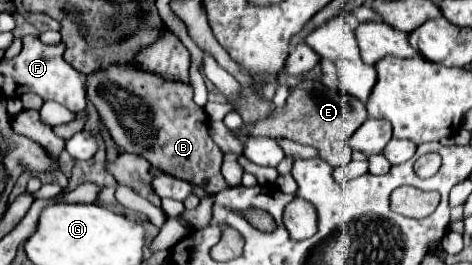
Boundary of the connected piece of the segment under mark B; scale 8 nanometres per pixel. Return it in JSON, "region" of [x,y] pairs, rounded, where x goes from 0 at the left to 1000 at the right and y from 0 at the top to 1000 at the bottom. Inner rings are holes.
{"region":[[[239,242],[227,264],[184,279],[184,370],[206,408],[235,521],[261,574],[303,589],[320,626],[371,672],[426,702],[439,732],[481,709],[468,664],[472,574],[443,513],[443,445],[409,385],[409,340],[392,317],[350,309],[278,257],[273,242]]]}

